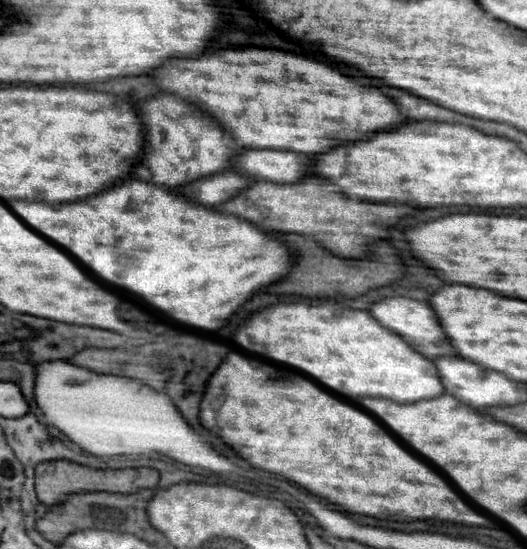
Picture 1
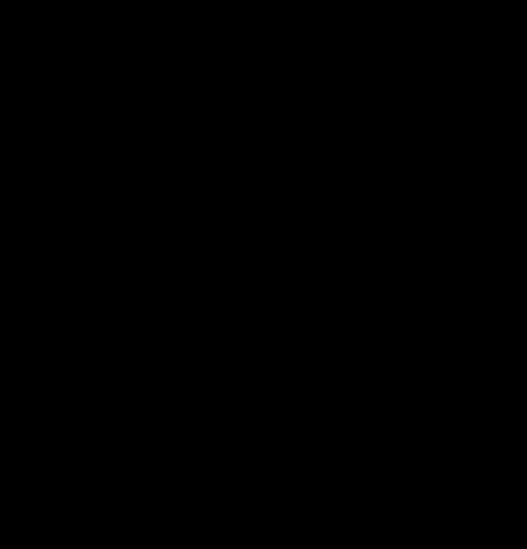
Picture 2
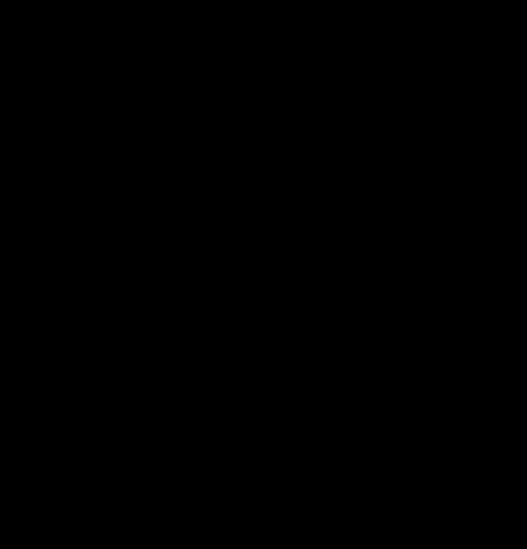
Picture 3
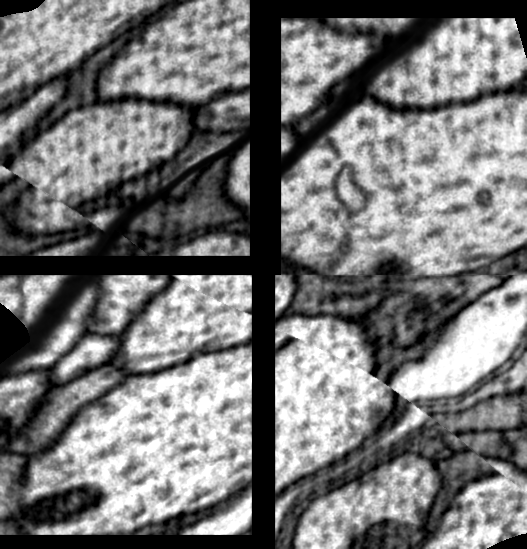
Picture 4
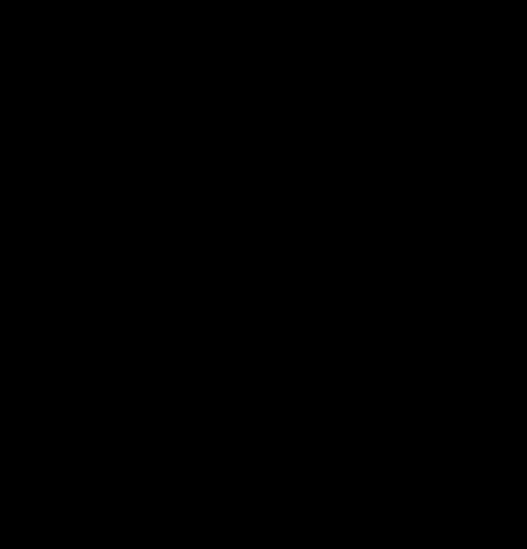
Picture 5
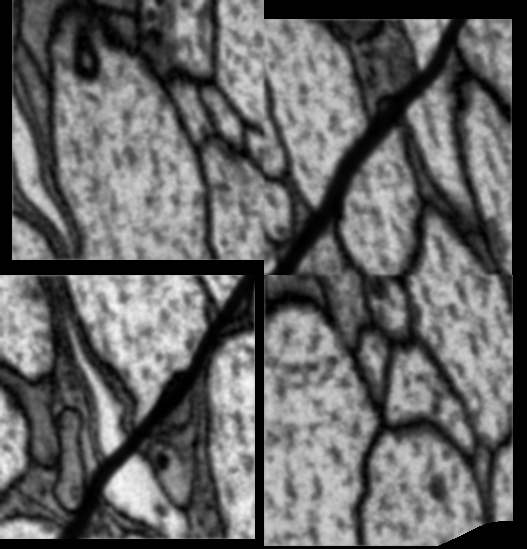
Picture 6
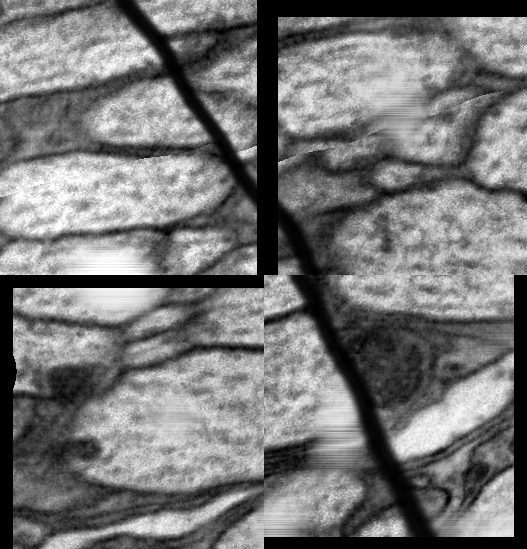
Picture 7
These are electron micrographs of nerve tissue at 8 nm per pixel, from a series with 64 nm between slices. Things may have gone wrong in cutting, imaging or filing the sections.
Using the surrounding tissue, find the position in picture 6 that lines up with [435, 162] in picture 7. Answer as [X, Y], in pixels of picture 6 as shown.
[390, 405]

